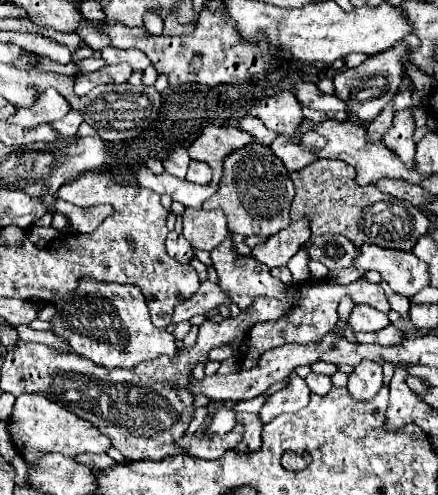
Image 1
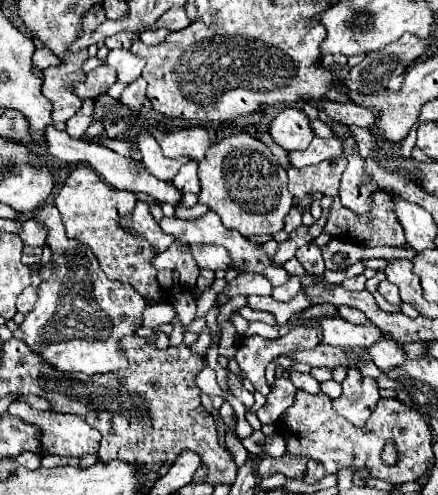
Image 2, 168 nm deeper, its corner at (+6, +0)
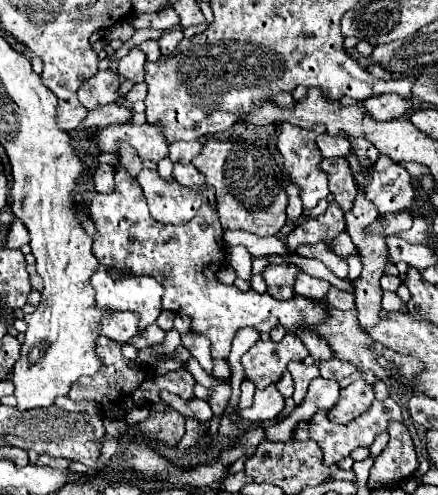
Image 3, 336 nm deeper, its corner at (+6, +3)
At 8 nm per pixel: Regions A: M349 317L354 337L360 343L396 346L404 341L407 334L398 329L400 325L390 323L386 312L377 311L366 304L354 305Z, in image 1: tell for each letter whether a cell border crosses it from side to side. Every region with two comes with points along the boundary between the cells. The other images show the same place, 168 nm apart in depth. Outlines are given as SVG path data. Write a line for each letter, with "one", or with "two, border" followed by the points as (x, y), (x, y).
A: two, border (390, 324), (375, 331), (354, 332)

